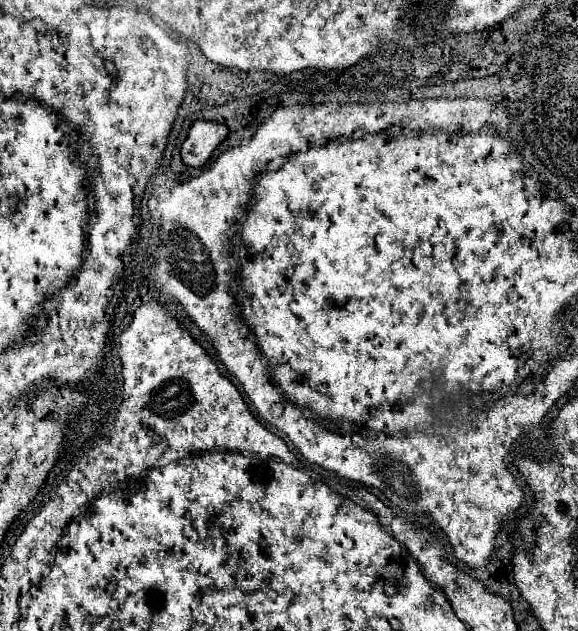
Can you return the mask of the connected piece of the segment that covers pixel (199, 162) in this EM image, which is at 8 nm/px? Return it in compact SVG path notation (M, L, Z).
M197 120L191 130L189 130L189 136L187 140L183 142L183 148L181 148L181 158L187 166L203 166L213 150L227 138L229 130L225 124L219 124L219 122L209 122L209 120Z

